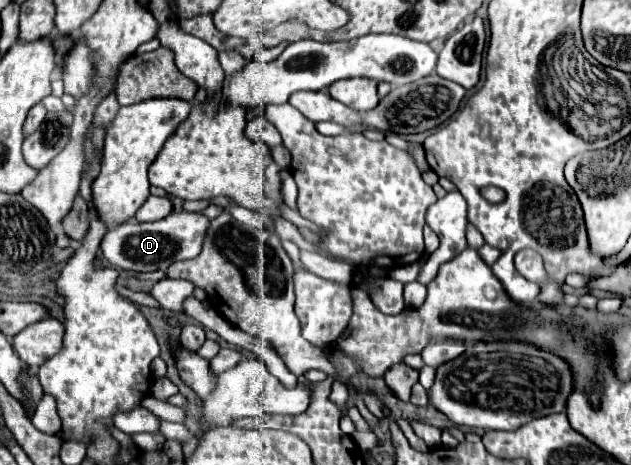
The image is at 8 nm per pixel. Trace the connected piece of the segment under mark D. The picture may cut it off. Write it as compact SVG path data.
M178 212L170 214L158 222L136 222L128 220L124 224L118 224L106 232L102 238L102 254L104 258L118 270L128 272L154 272L154 270L166 270L170 264L180 260L190 260L200 254L202 238L208 230L210 220L202 214L192 212Z

